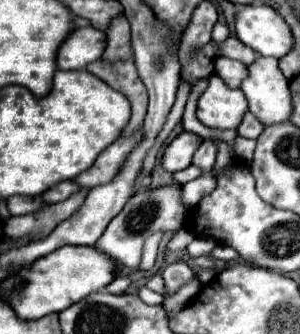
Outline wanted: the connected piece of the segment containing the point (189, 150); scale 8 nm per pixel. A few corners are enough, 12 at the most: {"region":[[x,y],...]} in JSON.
{"region":[[181,132],[163,154],[163,168],[179,172],[191,166],[203,140]]}

